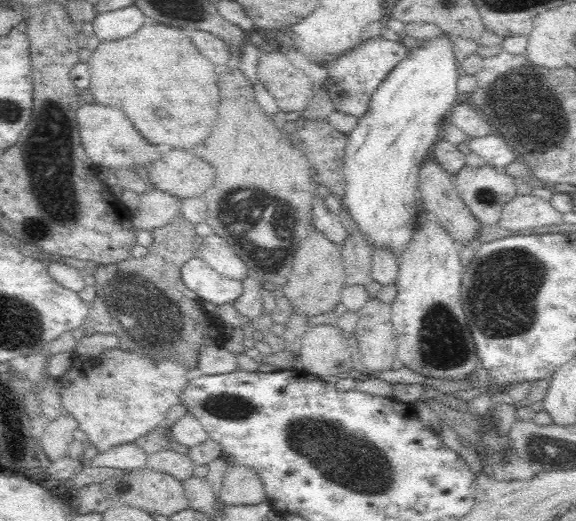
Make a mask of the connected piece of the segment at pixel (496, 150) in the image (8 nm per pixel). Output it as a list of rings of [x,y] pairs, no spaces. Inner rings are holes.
[[[495,131],[485,136],[468,138],[466,142],[475,154],[481,156],[484,164],[494,166],[498,171],[504,171],[505,166],[517,160],[510,144],[503,142]]]

